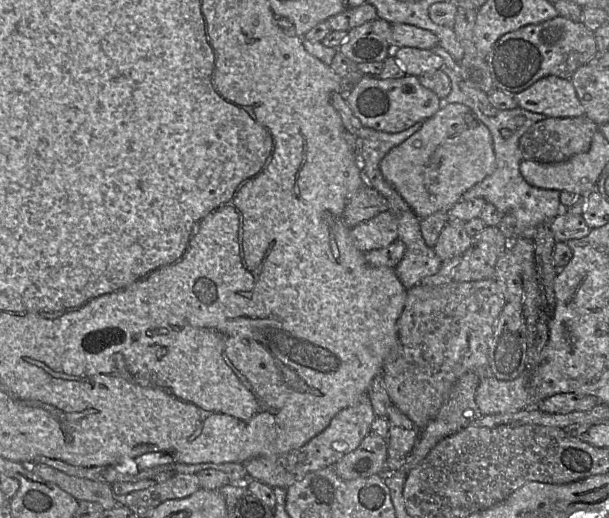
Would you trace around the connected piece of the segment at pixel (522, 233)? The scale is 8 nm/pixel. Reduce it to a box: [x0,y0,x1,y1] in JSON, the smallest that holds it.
[443,67,562,239]

